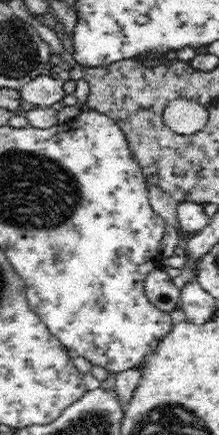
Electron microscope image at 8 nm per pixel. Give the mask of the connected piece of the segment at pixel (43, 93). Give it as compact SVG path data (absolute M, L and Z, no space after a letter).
M39 75L18 89L18 92L21 100L36 105L37 108L51 107L65 98L63 83L63 79L51 75Z

